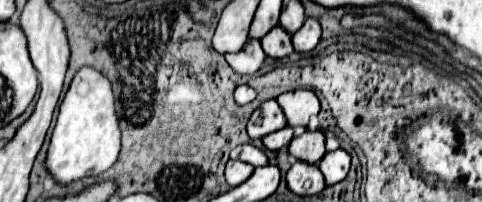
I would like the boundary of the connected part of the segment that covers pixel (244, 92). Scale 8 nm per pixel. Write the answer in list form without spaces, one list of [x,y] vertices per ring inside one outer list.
[[[242,84],[242,86],[238,86],[238,88],[236,88],[234,98],[236,98],[236,102],[238,102],[238,104],[248,104],[248,102],[252,102],[252,100],[256,98],[256,92],[254,92],[254,88],[250,88],[250,86]]]

